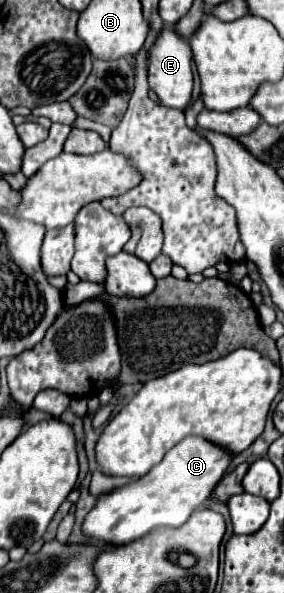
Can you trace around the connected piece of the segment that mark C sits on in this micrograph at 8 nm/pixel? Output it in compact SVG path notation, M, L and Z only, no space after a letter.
M201 436L181 440L145 476L129 482L127 486L115 488L109 494L101 494L95 508L83 522L85 538L121 546L147 536L157 526L177 528L185 524L187 518L209 498L215 484L227 472L231 460L233 454L229 450L223 450Z

